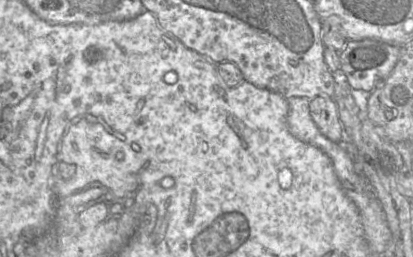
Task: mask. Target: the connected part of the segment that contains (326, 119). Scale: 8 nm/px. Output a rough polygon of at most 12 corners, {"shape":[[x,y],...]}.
{"shape":[[331,97],[310,99],[313,121],[325,137],[344,143],[338,107]]}

